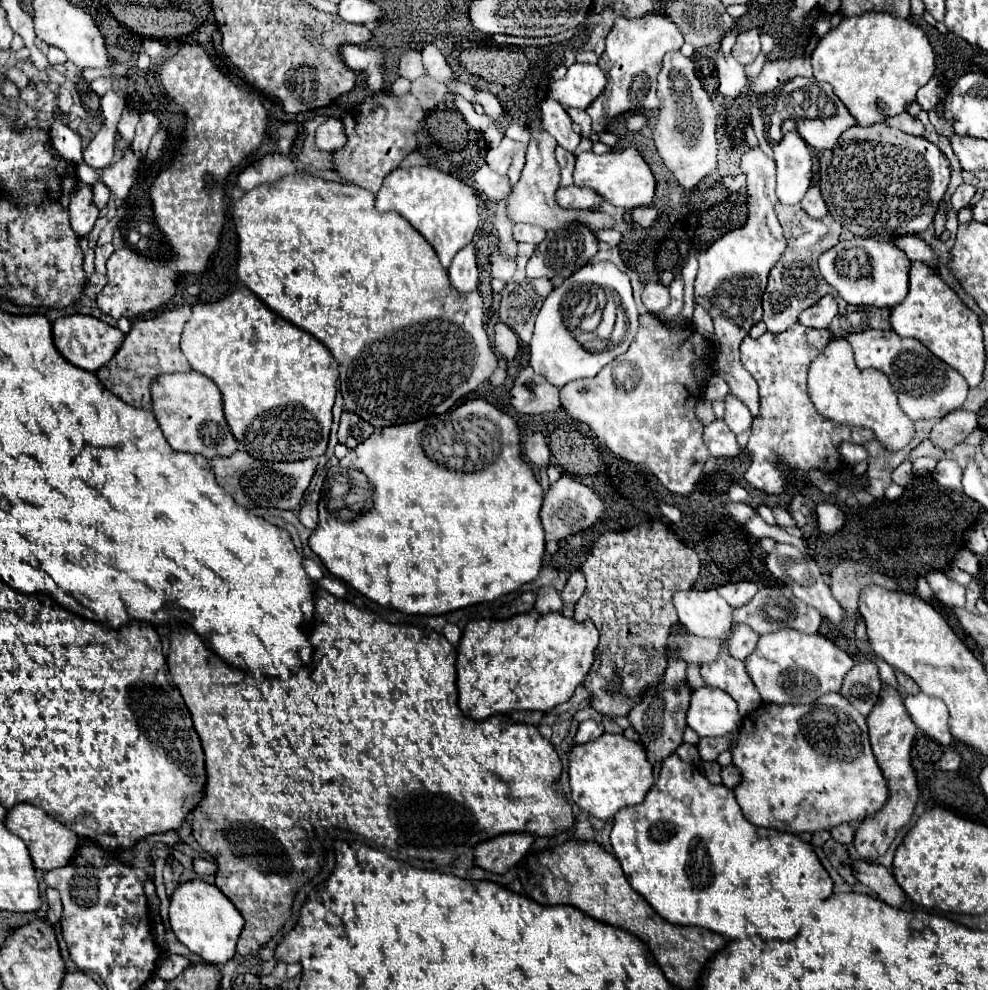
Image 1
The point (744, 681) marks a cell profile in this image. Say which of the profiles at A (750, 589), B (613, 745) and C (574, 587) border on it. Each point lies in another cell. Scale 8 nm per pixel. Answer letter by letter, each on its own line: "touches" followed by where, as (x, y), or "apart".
A: apart
B: apart
C: apart

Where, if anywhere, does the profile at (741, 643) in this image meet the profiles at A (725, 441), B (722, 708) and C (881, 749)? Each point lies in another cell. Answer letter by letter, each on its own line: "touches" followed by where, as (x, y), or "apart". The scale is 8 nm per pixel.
A: apart
B: apart
C: apart

